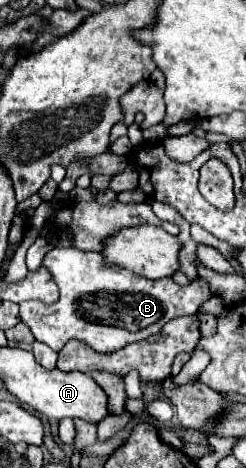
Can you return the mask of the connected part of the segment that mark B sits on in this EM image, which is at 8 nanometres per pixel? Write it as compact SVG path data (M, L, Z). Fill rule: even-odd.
M61 246L47 252L43 266L51 270L55 284L59 286L59 302L51 306L43 306L43 302L21 302L21 320L31 328L39 342L55 352L73 338L89 344L97 352L121 350L127 344L159 334L161 328L177 316L195 314L201 304L217 296L203 278L181 288L171 278L149 280L107 262L101 254Z

